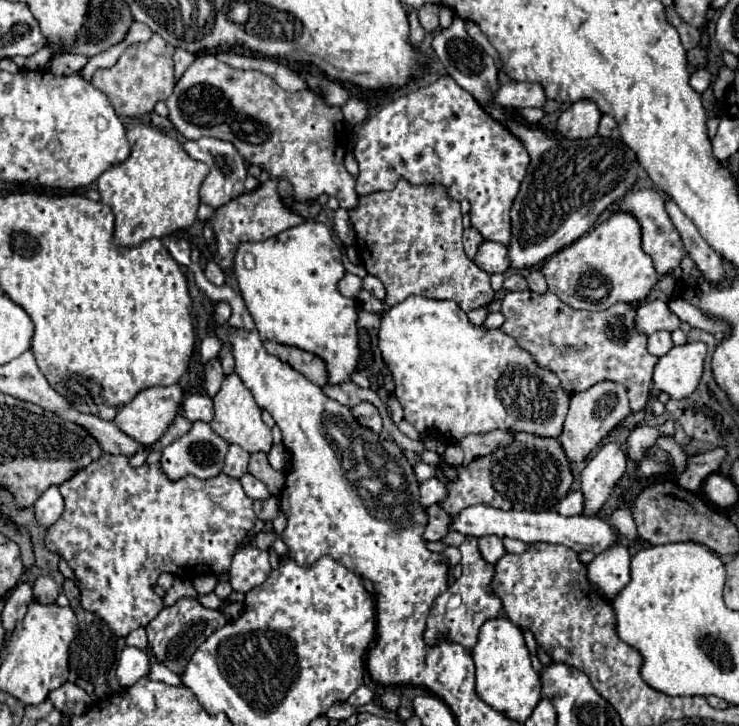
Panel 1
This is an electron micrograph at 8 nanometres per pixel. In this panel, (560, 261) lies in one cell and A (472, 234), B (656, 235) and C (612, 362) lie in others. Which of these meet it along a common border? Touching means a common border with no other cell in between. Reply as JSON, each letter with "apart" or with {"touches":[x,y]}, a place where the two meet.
{"A":"apart","B":{"touches":[641,239]},"C":{"touches":[585,308]}}

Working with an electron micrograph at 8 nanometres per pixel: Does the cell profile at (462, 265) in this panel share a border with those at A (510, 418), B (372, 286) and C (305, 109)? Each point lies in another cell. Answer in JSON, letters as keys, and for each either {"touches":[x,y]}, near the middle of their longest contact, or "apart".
{"A":{"touches":[430,298]},"B":{"touches":[382,284]},"C":{"touches":[355,204]}}

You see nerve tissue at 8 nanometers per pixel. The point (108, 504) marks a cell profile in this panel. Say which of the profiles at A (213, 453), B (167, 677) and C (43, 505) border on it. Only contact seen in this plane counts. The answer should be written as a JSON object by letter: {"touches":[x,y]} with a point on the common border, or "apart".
{"A":{"touches":[186,475]},"B":"apart","C":{"touches":[64,507]}}

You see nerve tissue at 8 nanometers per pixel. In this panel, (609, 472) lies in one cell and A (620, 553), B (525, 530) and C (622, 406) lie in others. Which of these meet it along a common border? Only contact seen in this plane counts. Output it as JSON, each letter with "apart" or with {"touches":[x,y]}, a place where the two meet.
{"A":"apart","B":{"touches":[589,516]},"C":{"touches":[593,452]}}

